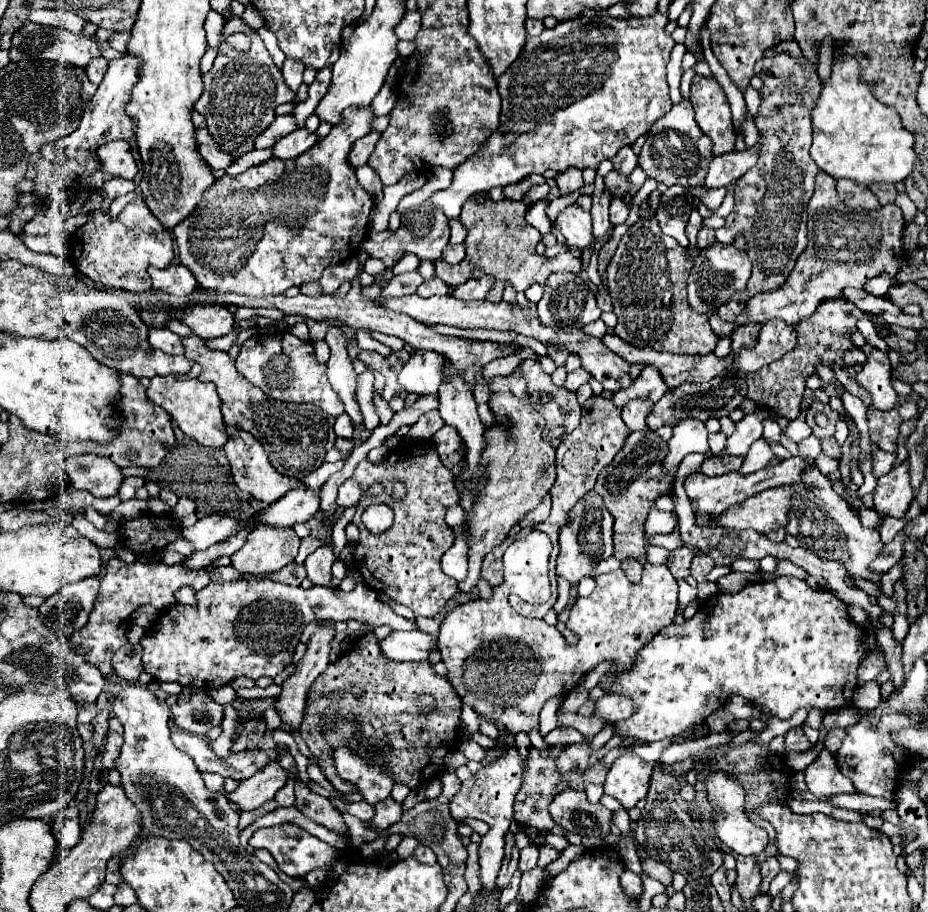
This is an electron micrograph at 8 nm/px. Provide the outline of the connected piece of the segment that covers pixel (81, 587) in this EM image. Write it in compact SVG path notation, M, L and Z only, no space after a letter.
M99 577L69 583L39 607L39 617L51 631L71 637L75 629L81 629L89 621L97 593Z

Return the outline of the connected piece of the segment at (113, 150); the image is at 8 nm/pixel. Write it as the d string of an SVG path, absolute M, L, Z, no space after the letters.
M111 141L97 149L101 171L111 177L133 179L137 173L137 163L131 155L131 145L127 141Z

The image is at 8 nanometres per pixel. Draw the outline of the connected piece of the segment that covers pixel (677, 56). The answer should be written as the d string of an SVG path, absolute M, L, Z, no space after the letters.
M677 43L673 53L671 53L671 59L669 59L669 65L667 65L667 83L669 83L669 97L673 103L681 103L683 97L679 93L679 81L681 81L681 75L683 75L683 69L681 69L681 59L685 55L685 45L683 43Z

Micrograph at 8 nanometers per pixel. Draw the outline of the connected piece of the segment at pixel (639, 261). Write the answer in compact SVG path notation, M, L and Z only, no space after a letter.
M649 215L649 217L639 217L639 221L633 223L633 225L627 229L627 233L621 237L619 247L617 247L613 259L611 259L609 267L607 267L607 285L609 285L609 295L611 295L611 299L613 299L613 313L615 313L617 319L619 319L619 321L617 321L617 327L615 327L615 335L617 335L617 337L621 337L623 341L627 341L627 343L631 343L631 345L635 345L635 347L649 347L649 349L669 351L669 353L687 353L687 355L693 355L693 353L713 353L713 351L715 351L715 345L717 345L717 339L719 339L719 337L713 333L713 329L711 329L711 325L709 325L709 317L703 317L703 315L695 313L695 311L687 305L687 289L685 289L687 285L685 285L685 281L687 281L687 273L691 271L695 253L699 253L699 249L693 251L693 257L687 257L687 249L685 249L685 247L681 247L681 245L679 245L675 239L671 239L671 237L663 237L659 225L655 223L655 217L651 217L651 215Z

